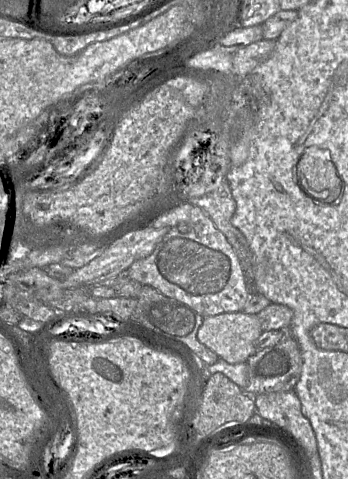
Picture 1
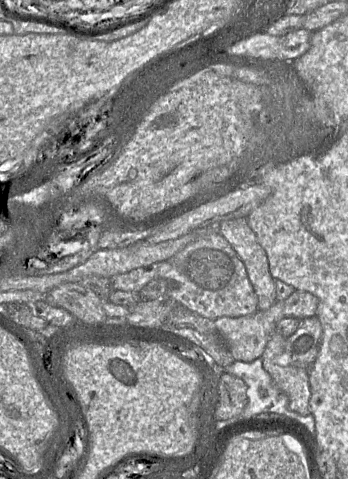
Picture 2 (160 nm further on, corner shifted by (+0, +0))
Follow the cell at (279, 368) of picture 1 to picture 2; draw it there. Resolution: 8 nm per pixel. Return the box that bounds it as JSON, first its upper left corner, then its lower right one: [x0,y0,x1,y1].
[276,317,322,368]

